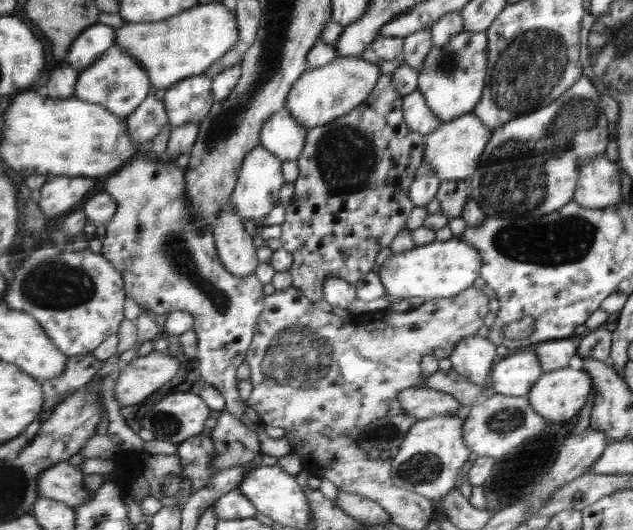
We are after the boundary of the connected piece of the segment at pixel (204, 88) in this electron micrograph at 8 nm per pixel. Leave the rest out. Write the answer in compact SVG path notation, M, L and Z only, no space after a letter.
M201 75L183 78L169 86L162 98L170 124L181 126L189 122L199 125L214 105L213 79Z

